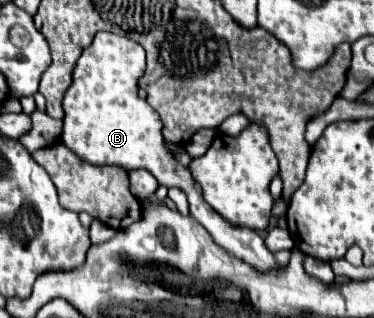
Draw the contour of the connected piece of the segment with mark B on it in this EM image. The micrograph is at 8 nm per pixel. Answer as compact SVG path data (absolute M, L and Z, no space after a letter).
M110 32L96 34L94 42L78 58L72 84L62 100L64 126L60 144L90 164L114 164L126 168L128 172L136 168L152 172L160 184L168 188L176 186L186 192L190 202L190 216L210 232L218 246L258 270L270 270L278 266L256 230L236 226L224 220L224 216L220 216L216 210L208 208L208 202L202 196L202 188L196 184L190 170L180 166L170 154L162 136L162 120L158 112L138 96L138 82L144 76L144 68L144 48L140 44Z

